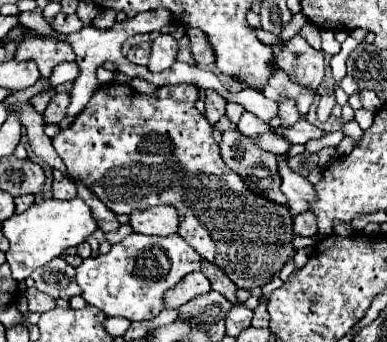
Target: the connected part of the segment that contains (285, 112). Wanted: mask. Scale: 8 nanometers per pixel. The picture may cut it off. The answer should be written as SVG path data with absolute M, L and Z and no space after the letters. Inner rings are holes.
M283 98L281 102L279 102L279 118L281 118L281 126L291 126L291 124L295 124L299 118L301 118L301 114L297 112L297 104L295 104L295 100L291 100L291 98Z

